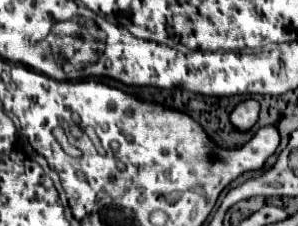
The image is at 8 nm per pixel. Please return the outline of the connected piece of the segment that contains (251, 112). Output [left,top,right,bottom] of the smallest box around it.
[231,99,259,133]

